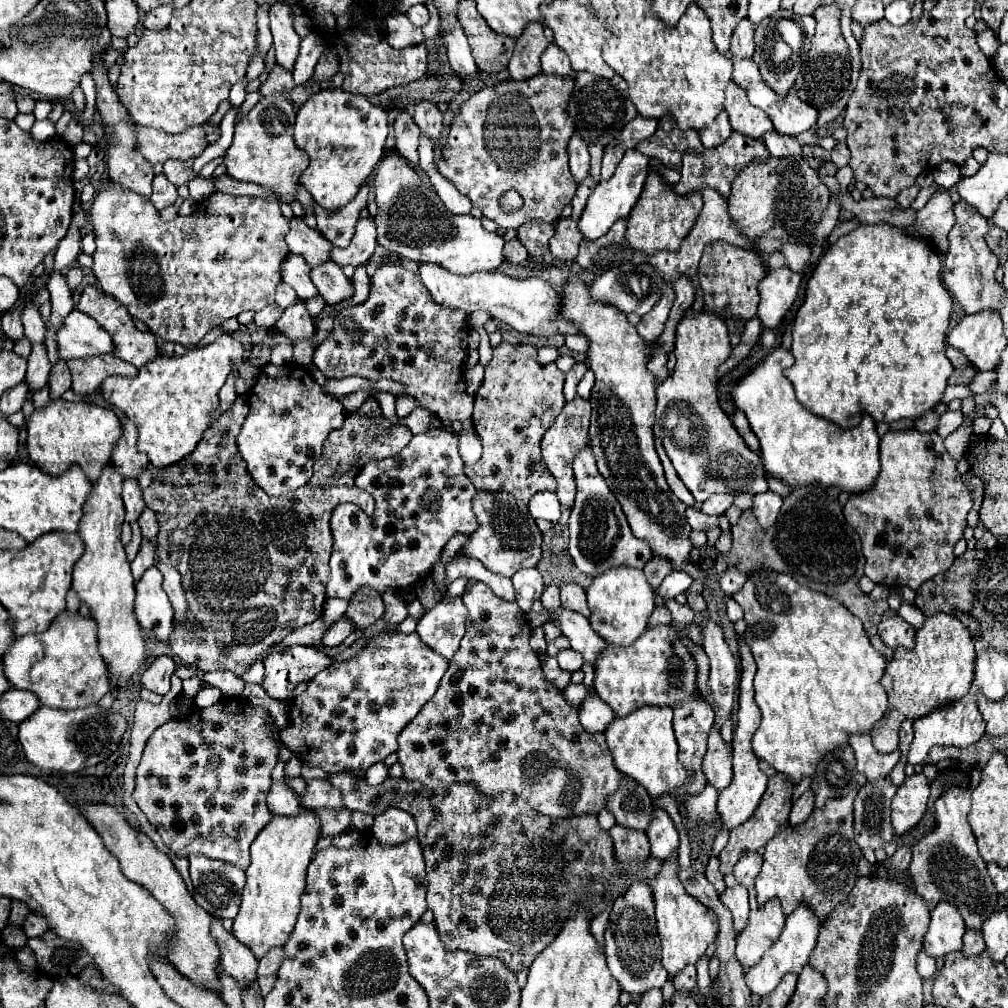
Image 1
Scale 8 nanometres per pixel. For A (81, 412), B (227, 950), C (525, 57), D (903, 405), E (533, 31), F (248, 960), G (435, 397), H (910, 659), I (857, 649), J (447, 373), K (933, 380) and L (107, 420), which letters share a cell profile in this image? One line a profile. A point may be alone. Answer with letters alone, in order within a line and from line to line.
A L
B F
C E
D K
G J
H
I

